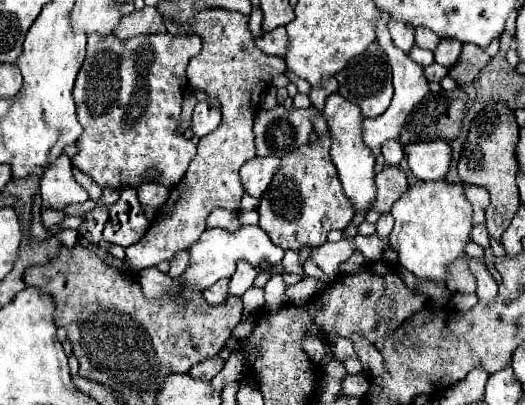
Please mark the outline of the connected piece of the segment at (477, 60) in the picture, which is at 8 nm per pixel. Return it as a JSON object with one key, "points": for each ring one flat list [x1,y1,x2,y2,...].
{"points":[[495,38,495,42,489,44,489,48,481,48,481,46,471,46,471,44,463,44,463,52,459,62,449,70,449,76,457,82,457,84,465,84,465,82,473,82,479,74,479,70,497,54,499,50,499,40]]}

